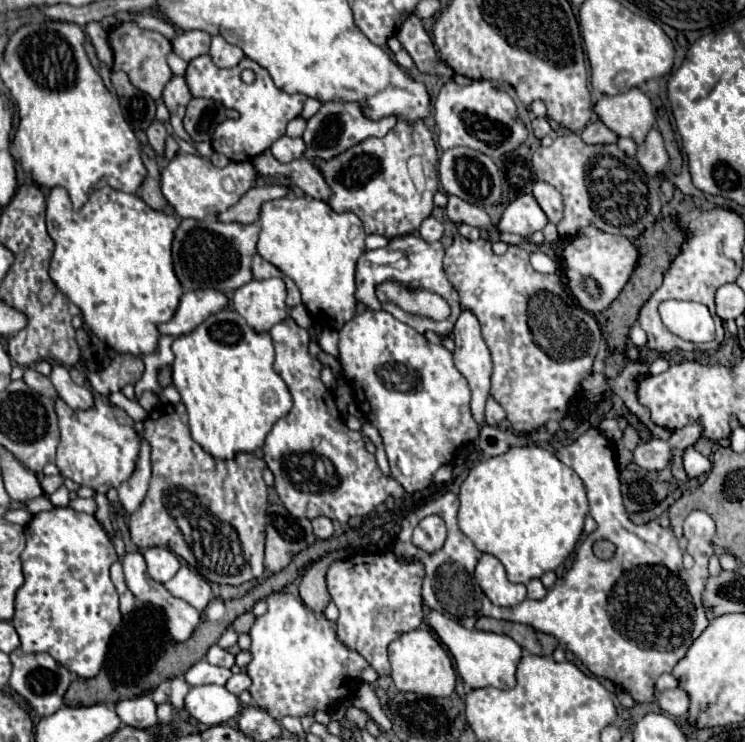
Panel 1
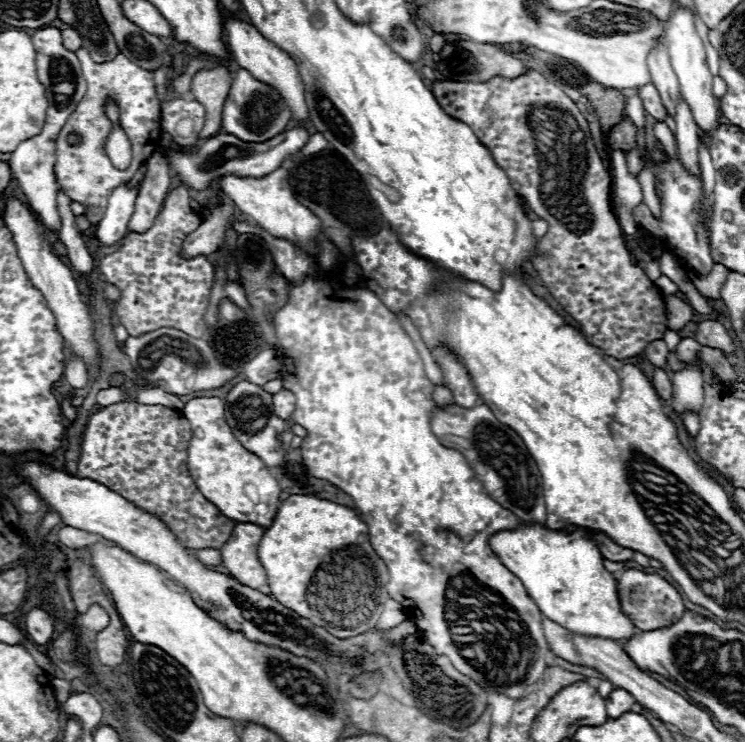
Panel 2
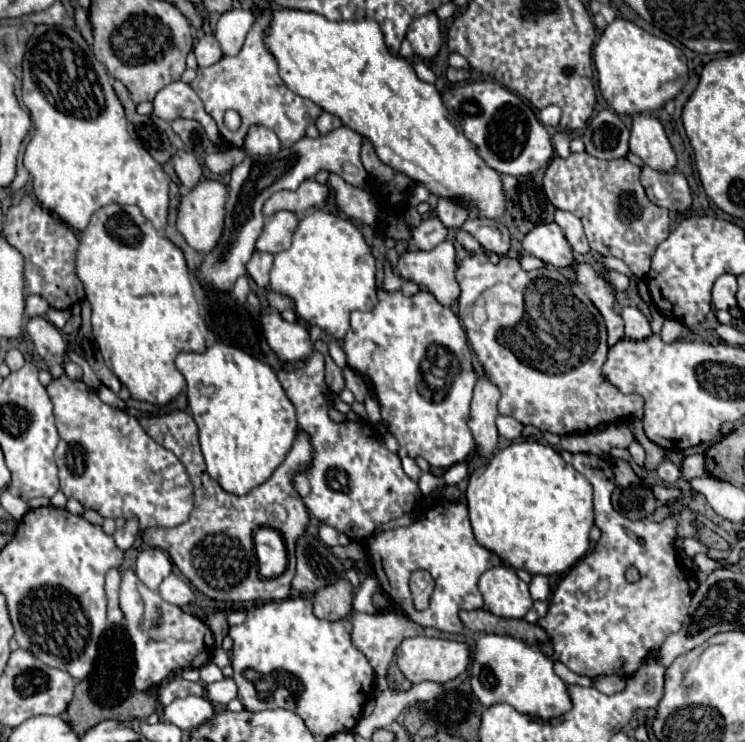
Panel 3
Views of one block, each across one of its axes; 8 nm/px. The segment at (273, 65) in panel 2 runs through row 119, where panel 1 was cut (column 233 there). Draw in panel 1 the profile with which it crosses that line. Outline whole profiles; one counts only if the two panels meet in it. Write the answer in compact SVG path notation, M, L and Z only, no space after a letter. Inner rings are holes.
M268 278L268 280L250 280L248 284L240 286L232 296L234 310L256 330L268 332L276 322L286 318L286 286L282 278Z

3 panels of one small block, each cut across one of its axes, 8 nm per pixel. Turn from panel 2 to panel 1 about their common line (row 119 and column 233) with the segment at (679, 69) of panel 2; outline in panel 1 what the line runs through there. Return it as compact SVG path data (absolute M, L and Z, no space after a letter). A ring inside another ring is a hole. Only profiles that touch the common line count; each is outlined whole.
M194 686L186 694L186 712L206 726L216 726L238 716L240 700L226 686Z

